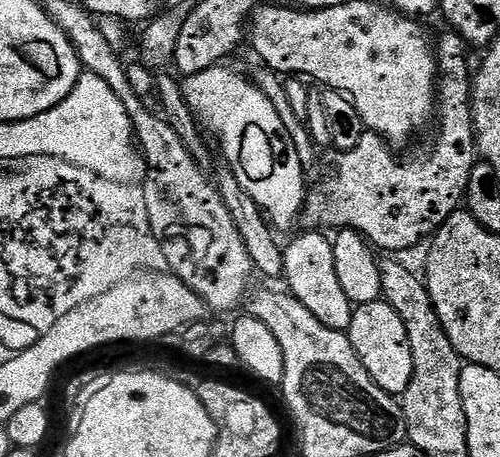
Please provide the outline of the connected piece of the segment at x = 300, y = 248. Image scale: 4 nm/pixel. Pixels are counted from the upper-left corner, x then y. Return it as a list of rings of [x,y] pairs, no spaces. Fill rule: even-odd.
[[[315,229],[308,230],[308,235],[299,235],[291,244],[286,244],[283,253],[282,278],[287,279],[286,290],[295,296],[317,321],[321,321],[334,331],[350,332],[353,305],[349,297],[345,297],[345,289],[341,289],[341,281],[337,281],[337,265],[333,261],[333,242],[326,239]]]

